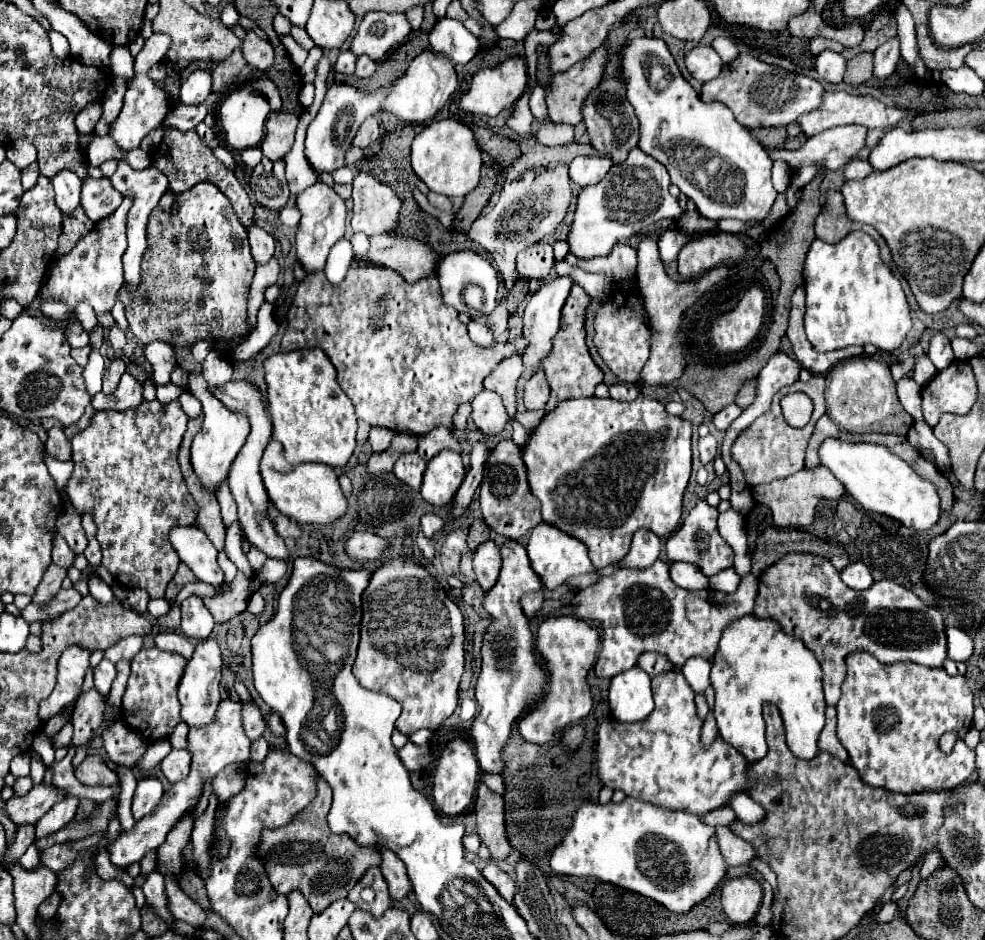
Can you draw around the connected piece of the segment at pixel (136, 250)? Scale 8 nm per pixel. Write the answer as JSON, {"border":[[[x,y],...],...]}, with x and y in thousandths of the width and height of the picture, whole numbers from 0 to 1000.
{"border":[[[118,170],[120,179],[116,183],[114,198],[122,204],[122,206],[134,206],[134,219],[130,223],[130,232],[128,232],[128,251],[130,251],[130,264],[126,268],[126,300],[132,304],[132,309],[138,306],[138,302],[142,300],[142,277],[144,270],[148,266],[148,236],[152,226],[156,223],[156,219],[160,217],[160,213],[164,211],[164,206],[171,200],[171,189],[166,189],[166,185],[162,185],[162,181],[158,179],[148,179],[148,181],[136,181],[128,170]]]}

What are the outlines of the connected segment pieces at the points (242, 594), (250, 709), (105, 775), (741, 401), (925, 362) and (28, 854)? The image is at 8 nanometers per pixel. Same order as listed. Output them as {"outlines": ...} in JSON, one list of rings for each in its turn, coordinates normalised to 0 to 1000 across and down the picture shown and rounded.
{"outlines":[[[[242,609],[231,630],[227,630],[225,634],[215,636],[215,638],[209,636],[207,640],[219,662],[229,662],[229,660],[238,657],[240,653],[244,653],[246,649],[250,649],[252,632],[254,632],[254,617],[250,615],[248,609]]],[[[258,745],[256,747],[244,747],[244,749],[246,749],[246,772],[250,777],[250,783],[254,787],[264,785],[268,779],[268,764],[266,764],[262,749]]],[[[91,802],[89,806],[85,806],[85,811],[81,815],[77,815],[75,823],[87,836],[116,836],[116,834],[120,834],[118,821],[114,821],[108,815],[108,811],[104,809],[104,804],[99,804],[99,802]]],[[[765,404],[763,406],[759,406],[759,409],[755,409],[753,411],[753,415],[749,417],[749,421],[747,421],[747,430],[751,432],[751,434],[757,434],[757,432],[761,432],[763,430],[763,426],[765,426]]],[[[937,377],[931,382],[927,398],[928,405],[934,411],[939,411],[951,398],[951,393],[948,387],[946,387],[942,377]]],[[[30,900],[30,902],[24,906],[24,911],[20,913],[20,921],[22,921],[24,926],[39,926],[39,923],[43,921],[43,911],[41,911],[41,906],[39,906],[35,900]]]]}

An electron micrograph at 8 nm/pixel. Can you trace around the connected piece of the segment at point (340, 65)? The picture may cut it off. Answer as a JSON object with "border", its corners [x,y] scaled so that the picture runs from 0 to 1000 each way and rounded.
{"border":[[[353,53],[345,55],[341,68],[339,68],[339,74],[345,77],[345,79],[357,79],[359,77],[359,66],[361,66],[361,60]]]}

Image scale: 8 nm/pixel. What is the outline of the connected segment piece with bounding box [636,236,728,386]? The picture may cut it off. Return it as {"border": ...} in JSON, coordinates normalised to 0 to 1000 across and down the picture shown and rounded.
{"border":[[[652,253],[650,262],[648,262],[648,287],[646,287],[646,298],[650,304],[650,315],[654,319],[654,330],[658,334],[660,347],[662,347],[662,370],[660,370],[660,383],[656,385],[654,394],[652,394],[652,404],[650,409],[680,409],[682,404],[692,400],[694,394],[694,372],[692,366],[688,362],[688,353],[690,353],[690,345],[692,345],[692,334],[698,326],[703,326],[707,321],[707,317],[715,311],[719,311],[725,302],[729,302],[731,298],[735,298],[739,291],[739,283],[731,281],[723,287],[719,287],[717,291],[713,291],[707,298],[696,298],[696,300],[686,300],[682,298],[676,287],[674,281],[670,277],[668,270],[668,257],[662,253]]]}

